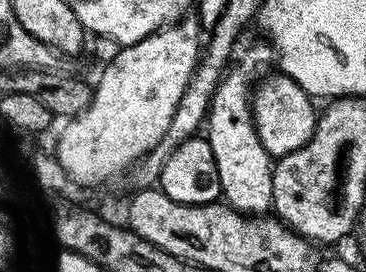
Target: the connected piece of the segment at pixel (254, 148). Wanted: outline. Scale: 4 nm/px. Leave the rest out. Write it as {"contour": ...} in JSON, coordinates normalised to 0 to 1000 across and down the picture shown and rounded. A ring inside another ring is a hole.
{"contour":[[[735,158],[689,165],[664,199],[661,224],[650,239],[642,232],[609,276],[574,379],[568,511],[579,566],[590,566],[590,625],[601,625],[607,721],[631,765],[675,787],[735,783],[749,746],[749,588],[694,460],[689,357],[699,313],[740,261],[738,232],[751,232],[751,221],[754,195]]]}

